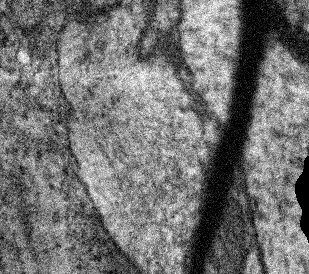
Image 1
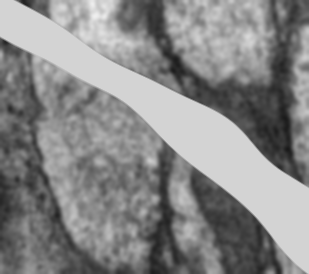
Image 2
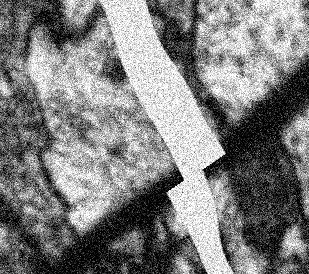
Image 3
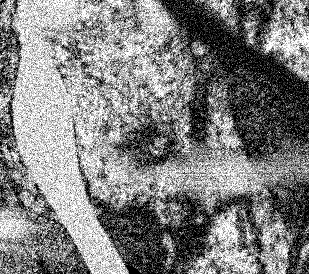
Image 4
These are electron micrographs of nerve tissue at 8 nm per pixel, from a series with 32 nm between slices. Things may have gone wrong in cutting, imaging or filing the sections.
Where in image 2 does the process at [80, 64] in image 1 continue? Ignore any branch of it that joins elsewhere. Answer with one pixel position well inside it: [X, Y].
[105, 142]

